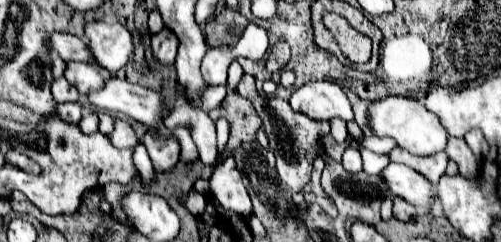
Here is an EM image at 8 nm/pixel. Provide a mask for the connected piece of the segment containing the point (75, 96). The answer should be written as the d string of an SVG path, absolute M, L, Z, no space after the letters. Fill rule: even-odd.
M60 77L58 81L52 83L52 95L56 103L68 103L68 101L78 101L80 93L76 87L68 85L68 81L64 77Z

